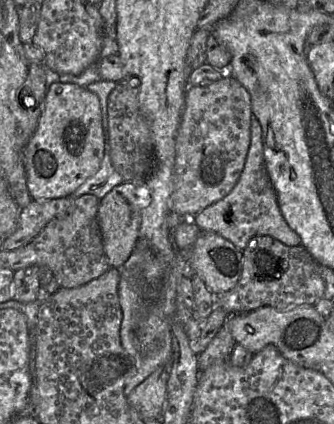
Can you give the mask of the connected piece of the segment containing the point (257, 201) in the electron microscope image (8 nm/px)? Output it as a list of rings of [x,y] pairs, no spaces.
[[[253,114],[250,147],[238,182],[227,196],[206,207],[191,219],[202,231],[221,235],[240,251],[247,247],[251,238],[257,236],[270,236],[287,246],[301,245],[299,235],[288,226],[279,208],[277,195],[265,166],[262,128]]]

